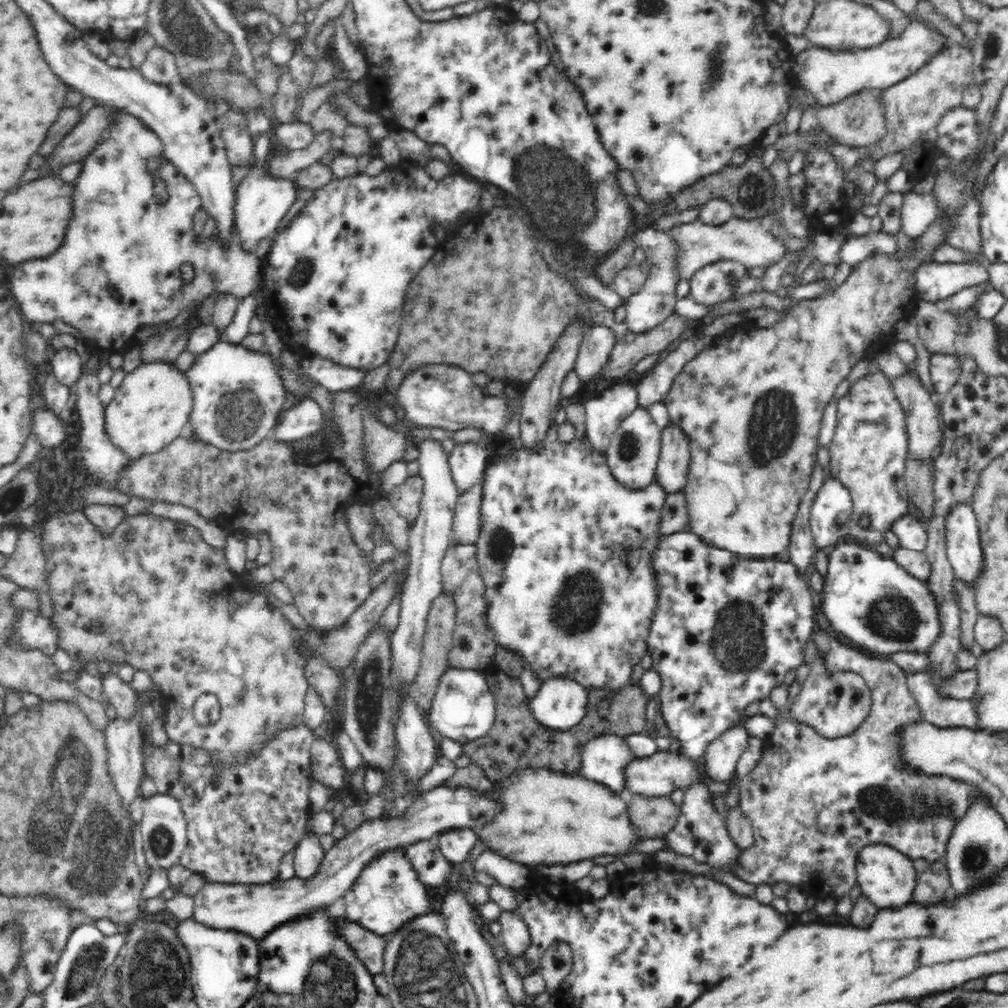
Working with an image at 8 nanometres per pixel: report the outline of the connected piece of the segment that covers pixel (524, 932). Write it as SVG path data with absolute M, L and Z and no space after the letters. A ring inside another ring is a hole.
M501 910L498 922L501 924L499 939L507 952L516 958L524 956L526 946L530 946L530 933L521 915Z

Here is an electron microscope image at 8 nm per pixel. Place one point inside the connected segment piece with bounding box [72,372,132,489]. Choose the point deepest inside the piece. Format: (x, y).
(101, 456)

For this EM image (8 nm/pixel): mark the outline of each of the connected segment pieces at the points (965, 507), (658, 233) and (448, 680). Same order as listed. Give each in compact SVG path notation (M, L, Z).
M969 503L955 505L946 517L947 557L952 569L954 569L955 578L966 582L972 592L974 592L975 581L983 572L983 550L980 541L979 524L971 505Z
M656 224L648 226L638 232L638 244L644 251L646 260L652 262L652 266L648 267L648 279L645 281L643 288L633 296L626 299L624 306L627 316L625 323L632 332L646 333L656 329L666 320L669 315L675 311L678 302L676 288L680 278L677 275L677 254L679 246L669 233L669 230L658 229Z
M450 668L438 680L438 688L432 700L426 719L437 736L464 744L480 739L494 724L496 701L492 689L484 677L483 670L462 670Z

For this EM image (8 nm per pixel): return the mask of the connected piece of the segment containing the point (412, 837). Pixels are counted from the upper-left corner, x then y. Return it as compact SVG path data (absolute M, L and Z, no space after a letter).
M441 785L415 798L401 817L378 818L361 824L348 836L336 840L325 852L318 872L307 879L278 878L266 884L205 882L193 896L193 919L213 929L233 929L260 940L274 928L301 916L330 907L354 884L361 870L385 851L408 847L452 829L474 829L487 825L500 811L500 804L480 795L483 791Z

